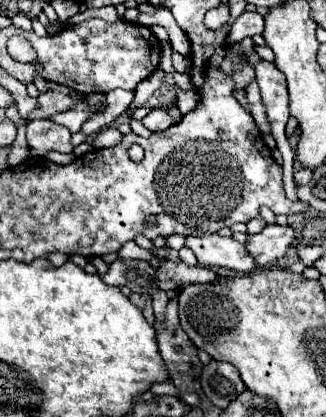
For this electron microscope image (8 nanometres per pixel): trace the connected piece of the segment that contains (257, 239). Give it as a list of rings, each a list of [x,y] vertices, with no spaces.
[[[289,225],[265,227],[261,233],[249,235],[245,243],[247,251],[253,255],[259,269],[275,267],[293,245],[295,245],[295,231]]]

